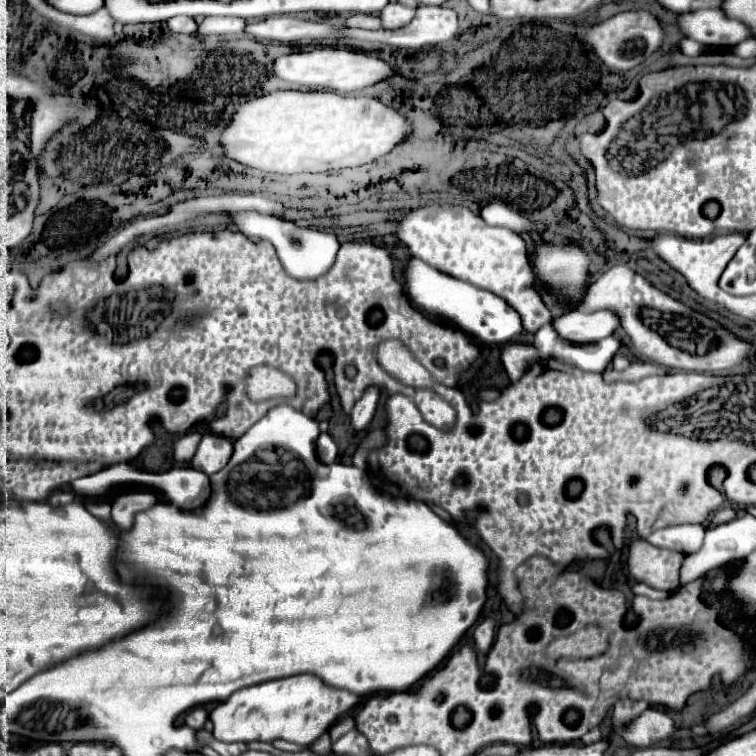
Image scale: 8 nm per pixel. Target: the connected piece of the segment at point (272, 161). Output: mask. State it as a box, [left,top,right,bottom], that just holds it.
[220,91,412,173]

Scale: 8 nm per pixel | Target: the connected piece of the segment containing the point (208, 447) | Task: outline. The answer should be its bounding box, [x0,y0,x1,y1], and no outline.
[192,435,232,475]

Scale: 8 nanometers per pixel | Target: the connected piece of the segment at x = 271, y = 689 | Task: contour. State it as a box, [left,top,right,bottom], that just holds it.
[210,673,360,747]

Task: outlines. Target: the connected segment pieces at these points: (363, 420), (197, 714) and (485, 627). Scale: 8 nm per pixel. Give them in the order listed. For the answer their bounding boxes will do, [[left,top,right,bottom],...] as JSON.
[[350,387,380,431],[186,707,208,729],[474,619,494,653]]

